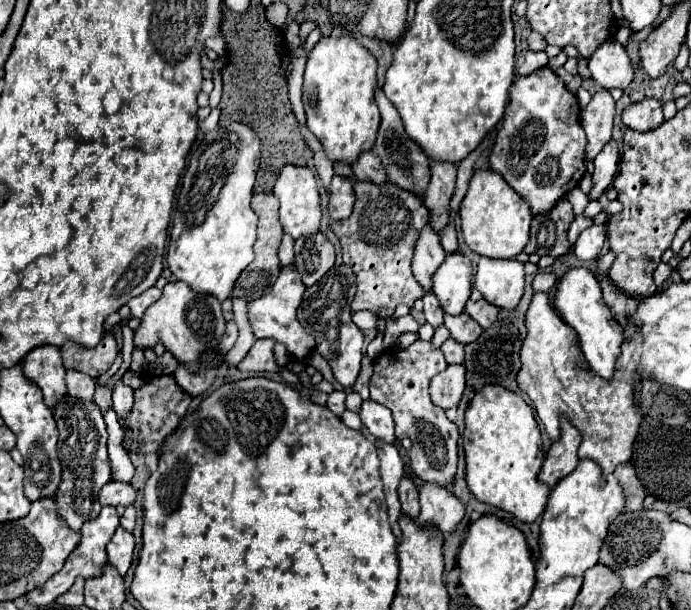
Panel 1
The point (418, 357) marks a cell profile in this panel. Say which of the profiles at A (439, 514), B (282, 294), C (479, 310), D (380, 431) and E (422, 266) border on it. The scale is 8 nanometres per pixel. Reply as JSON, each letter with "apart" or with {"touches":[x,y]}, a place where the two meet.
{"A":{"touches":[434,483]},"B":"apart","C":"apart","D":{"touches":[390,413]},"E":"apart"}

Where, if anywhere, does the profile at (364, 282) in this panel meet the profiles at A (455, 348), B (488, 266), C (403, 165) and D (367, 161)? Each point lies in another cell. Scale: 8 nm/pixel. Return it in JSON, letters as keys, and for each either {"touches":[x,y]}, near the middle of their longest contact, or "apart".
{"A":"apart","B":"apart","C":{"touches":[408,191]},"D":{"touches":[374,183]}}

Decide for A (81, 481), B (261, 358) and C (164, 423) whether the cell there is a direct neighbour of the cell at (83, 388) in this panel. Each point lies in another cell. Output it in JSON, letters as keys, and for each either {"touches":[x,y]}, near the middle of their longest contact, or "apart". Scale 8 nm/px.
{"A":{"touches":[79,399]},"B":"apart","C":"apart"}

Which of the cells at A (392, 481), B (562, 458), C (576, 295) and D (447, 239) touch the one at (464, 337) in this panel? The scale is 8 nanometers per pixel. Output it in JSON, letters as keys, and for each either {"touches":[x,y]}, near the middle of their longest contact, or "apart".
{"A":"apart","B":"apart","C":"apart","D":"apart"}

